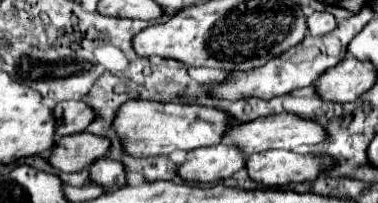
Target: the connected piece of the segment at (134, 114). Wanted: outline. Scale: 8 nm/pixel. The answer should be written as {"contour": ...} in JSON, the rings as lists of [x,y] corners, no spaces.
{"contour":[[[128,101],[120,107],[114,129],[124,141],[124,151],[136,159],[170,155],[170,151],[182,149],[192,151],[198,147],[218,145],[230,127],[242,121],[232,119],[228,113],[206,107],[206,105],[184,105],[184,103],[156,103],[156,101]]]}

